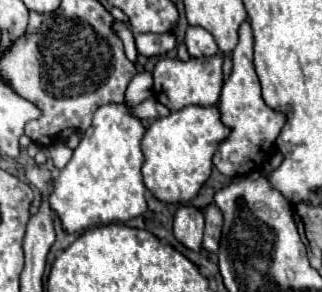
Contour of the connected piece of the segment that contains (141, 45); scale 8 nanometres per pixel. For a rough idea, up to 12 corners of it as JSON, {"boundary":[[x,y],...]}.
{"boundary":[[176,32],[136,34],[142,56],[164,56],[176,48]]}

